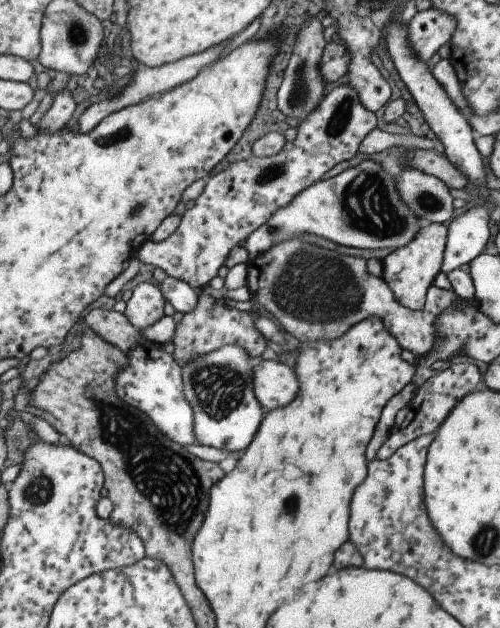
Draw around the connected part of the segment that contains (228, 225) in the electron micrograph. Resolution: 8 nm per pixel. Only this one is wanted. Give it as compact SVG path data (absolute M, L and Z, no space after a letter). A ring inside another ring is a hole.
M348 83L332 88L321 98L316 111L312 111L312 114L298 123L295 140L285 142L278 154L262 158L256 158L250 154L243 161L229 164L225 170L222 169L222 172L206 177L203 191L195 198L192 208L184 209L179 225L161 241L148 240L135 250L140 266L142 264L158 266L167 276L184 281L195 290L206 286L208 281L216 276L218 268L224 264L232 246L241 246L246 237L264 224L271 214L290 204L292 198L301 190L320 180L320 176L324 176L338 162L351 158L358 150L358 144L362 138L375 126L376 116L361 105L354 88Z

